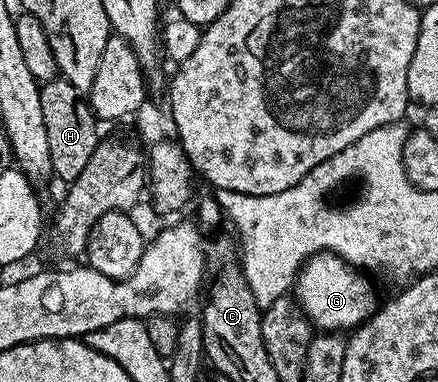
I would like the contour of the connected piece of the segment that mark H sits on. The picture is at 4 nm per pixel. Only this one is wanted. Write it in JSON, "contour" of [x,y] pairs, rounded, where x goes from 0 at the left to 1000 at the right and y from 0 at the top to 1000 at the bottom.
{"contour":[[[139,196],[94,215],[91,291],[100,298],[100,335],[110,343],[110,406],[121,461],[132,461],[142,479],[164,476],[183,448],[192,448],[201,416],[210,416],[210,395],[219,395],[228,366],[226,319],[205,285],[203,262]]]}

